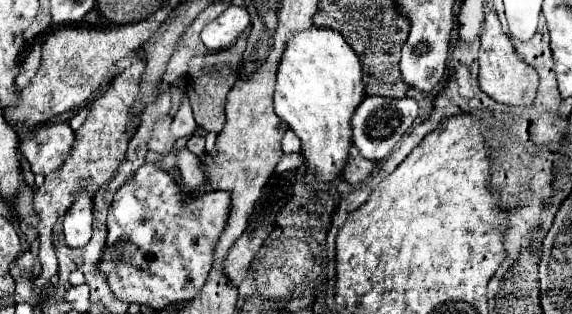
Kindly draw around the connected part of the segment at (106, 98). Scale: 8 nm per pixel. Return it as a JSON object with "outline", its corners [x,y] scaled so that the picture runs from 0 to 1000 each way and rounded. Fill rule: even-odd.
{"outline":[[[236,194],[229,201],[212,239],[205,239],[194,264],[194,277],[163,328],[159,341],[159,360],[156,373],[149,379],[149,392],[142,398],[142,411],[131,417],[131,449],[128,449],[128,468],[124,468],[124,487],[117,494],[114,519],[79,557],[79,583],[61,602],[61,621],[58,621],[58,666],[68,691],[68,710],[65,710],[65,729],[68,729],[68,831],[72,831],[72,850],[75,850],[75,869],[61,889],[61,914],[68,933],[75,933],[75,920],[86,908],[86,889],[100,869],[100,812],[96,812],[96,793],[93,793],[93,761],[89,761],[89,729],[96,717],[96,704],[131,646],[135,621],[142,608],[156,615],[156,621],[166,621],[173,608],[173,596],[201,557],[215,494],[219,494],[219,475],[222,475],[222,430],[219,430],[219,411],[222,411],[222,373],[226,373],[226,347],[243,296],[243,258],[247,258],[247,239],[250,239],[250,194]]]}

